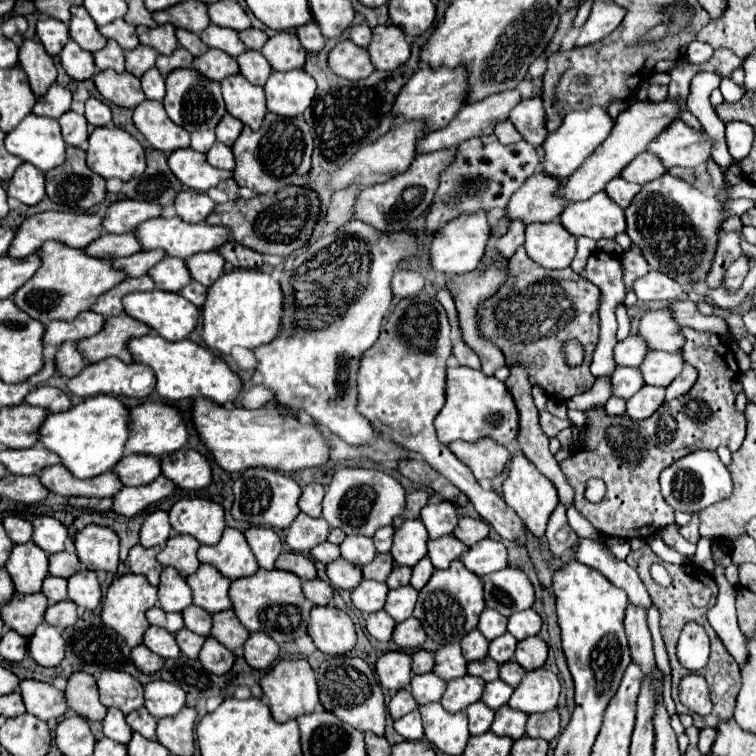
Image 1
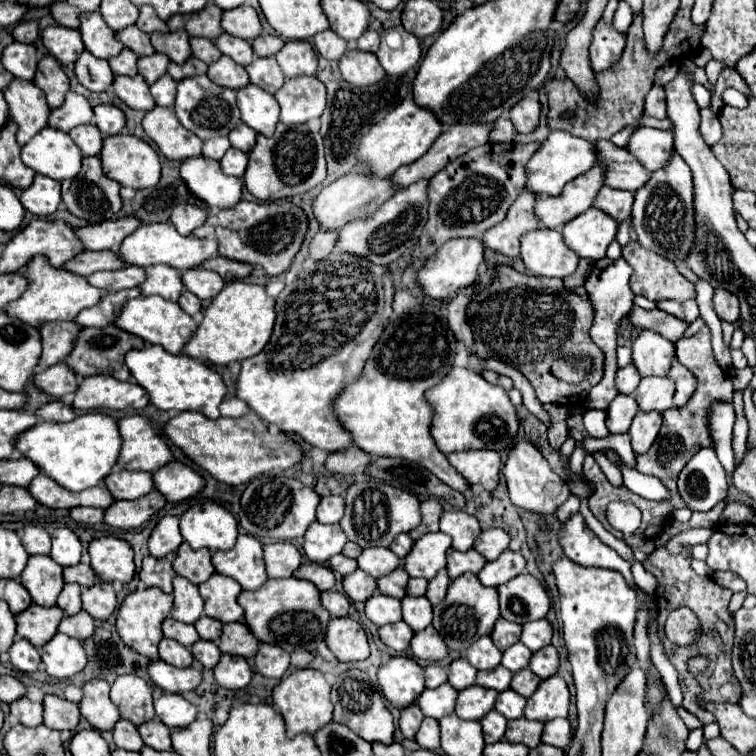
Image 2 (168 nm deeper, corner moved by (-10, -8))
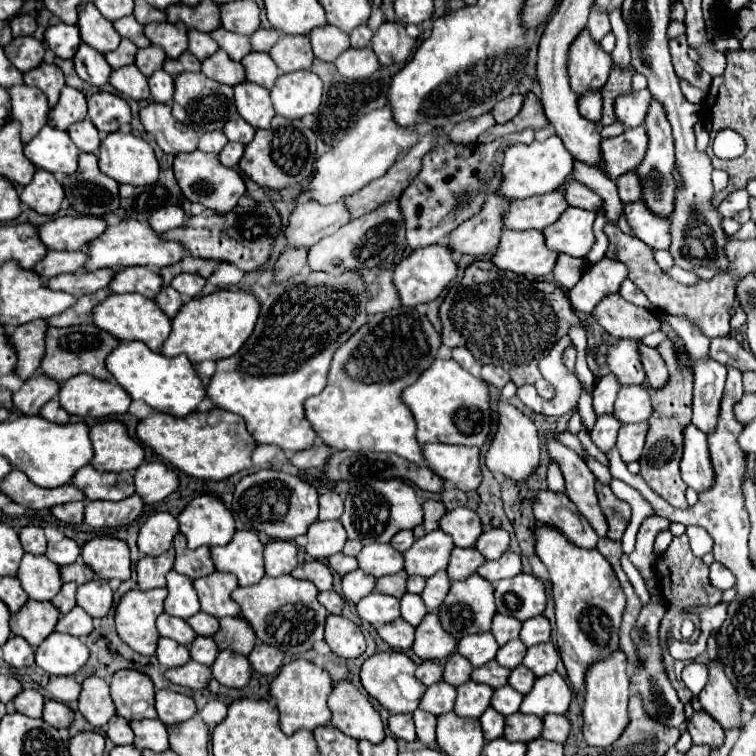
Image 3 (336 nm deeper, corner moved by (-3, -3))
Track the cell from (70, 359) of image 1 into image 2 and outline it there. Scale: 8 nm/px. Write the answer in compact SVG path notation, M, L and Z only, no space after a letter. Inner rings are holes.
M59 362L53 368L39 372L33 378L33 382L37 388L41 388L43 392L47 392L55 398L61 398L61 396L77 390L77 374L73 374L71 368L65 366L65 362Z

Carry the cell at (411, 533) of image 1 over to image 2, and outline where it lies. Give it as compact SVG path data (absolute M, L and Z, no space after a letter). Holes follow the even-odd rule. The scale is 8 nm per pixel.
M427 532L413 542L411 552L405 556L405 570L409 576L431 580L441 568L445 568L445 552L451 546L451 538L443 532Z

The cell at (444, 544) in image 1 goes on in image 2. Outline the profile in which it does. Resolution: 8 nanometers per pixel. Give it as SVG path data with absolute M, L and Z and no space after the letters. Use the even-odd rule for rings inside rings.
M449 550L447 552L447 572L449 572L449 578L455 580L457 576L465 574L465 572L473 572L477 574L483 564L487 560L477 552L477 550L467 550L467 552L459 552L459 550Z

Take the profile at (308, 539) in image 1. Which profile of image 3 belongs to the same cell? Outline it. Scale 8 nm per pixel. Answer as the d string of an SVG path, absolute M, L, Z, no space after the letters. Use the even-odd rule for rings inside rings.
M316 521L310 525L306 553L314 559L328 559L330 555L342 551L346 543L346 531L340 521Z

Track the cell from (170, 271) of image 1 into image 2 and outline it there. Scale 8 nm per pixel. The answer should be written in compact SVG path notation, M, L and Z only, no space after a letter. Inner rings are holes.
M157 264L155 268L145 268L147 280L141 284L145 296L157 294L171 302L177 302L183 292L183 278L177 268L167 268L165 264Z

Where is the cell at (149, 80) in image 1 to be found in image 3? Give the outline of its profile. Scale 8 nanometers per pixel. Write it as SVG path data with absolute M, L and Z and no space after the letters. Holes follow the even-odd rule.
M156 71L150 79L150 93L154 97L154 101L158 103L170 103L172 95L174 95L174 77L168 75L166 71Z

